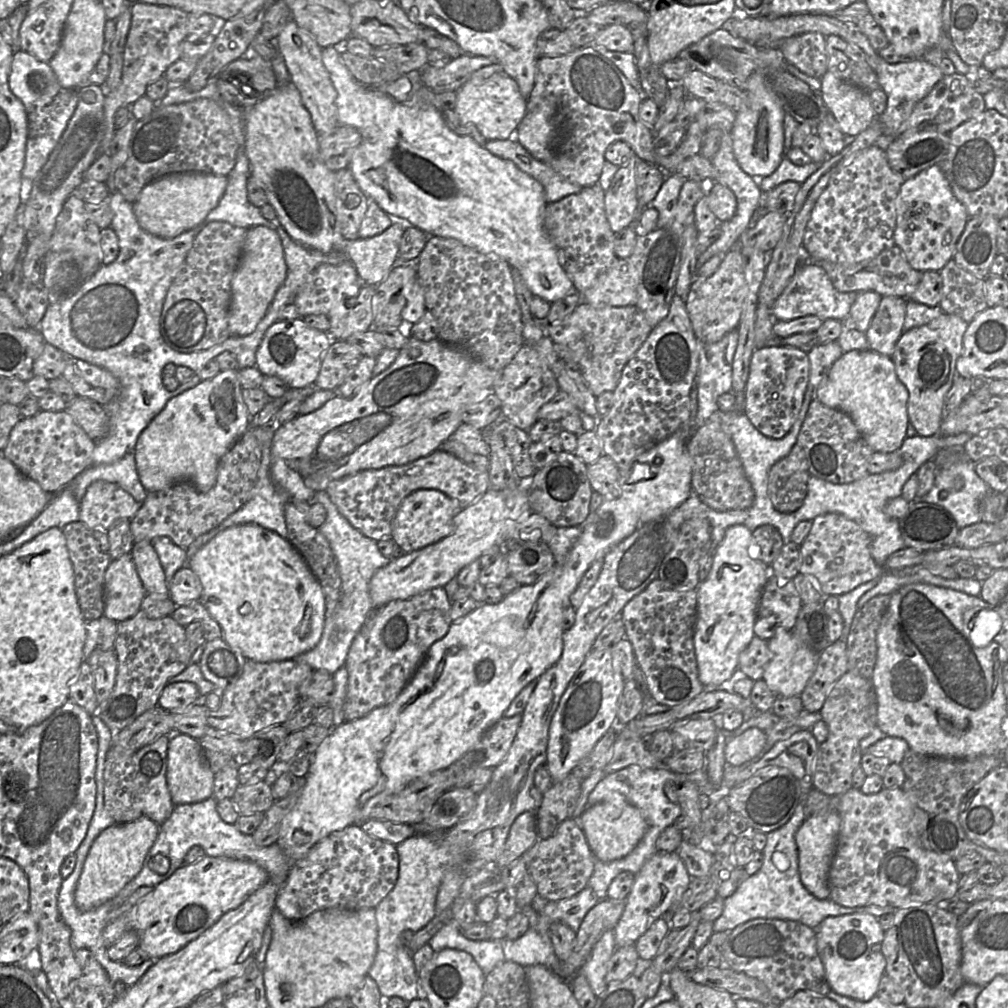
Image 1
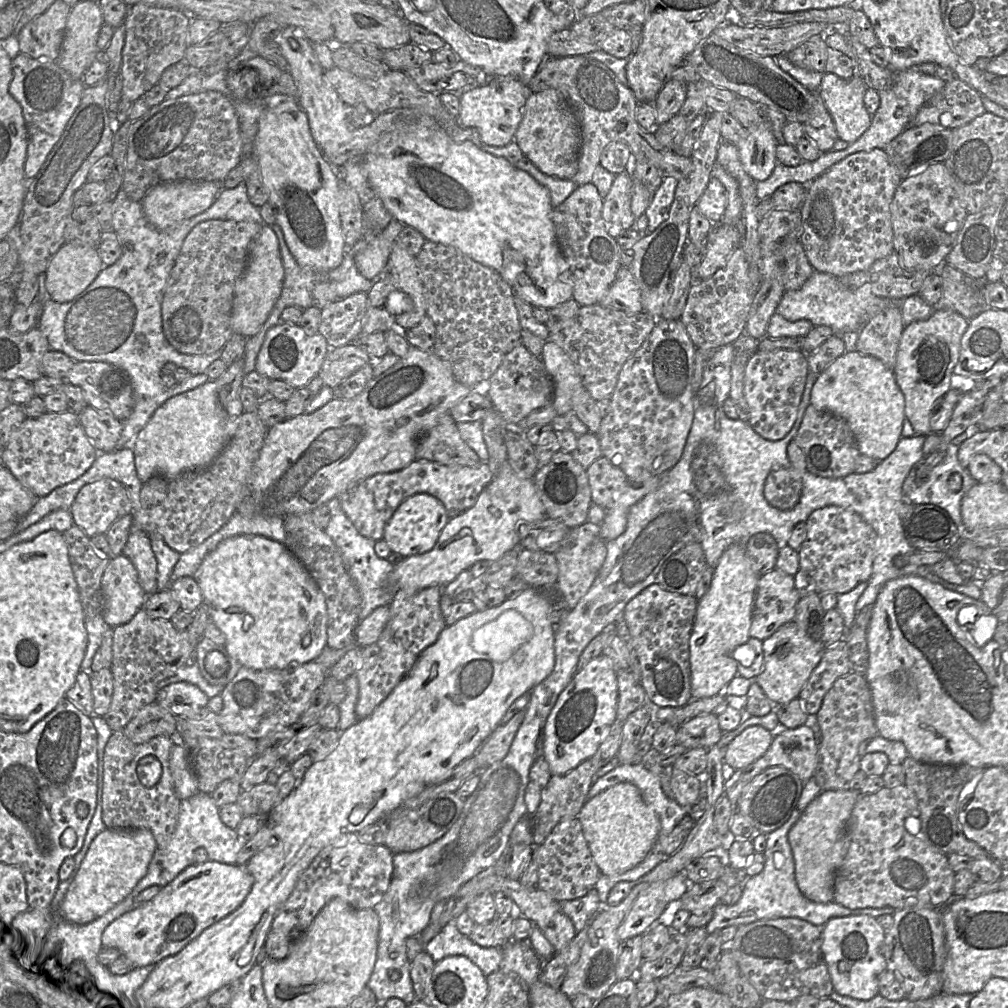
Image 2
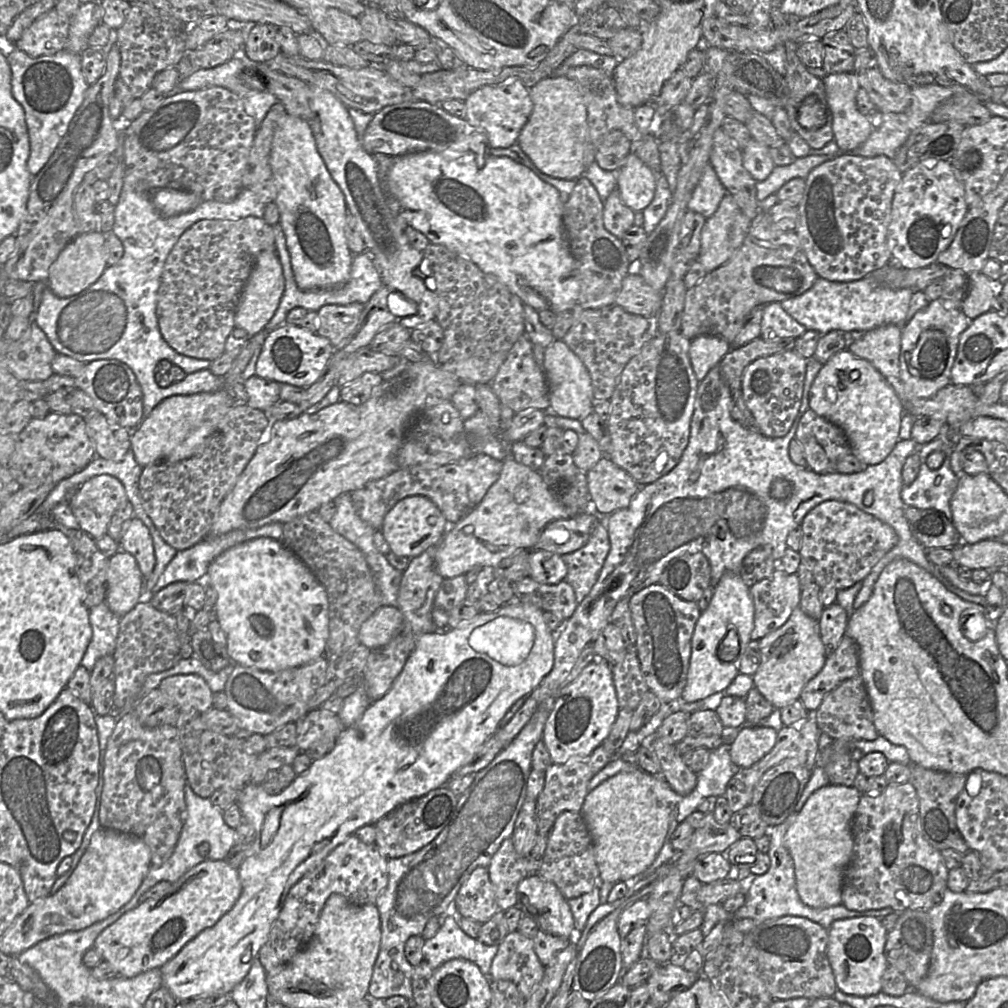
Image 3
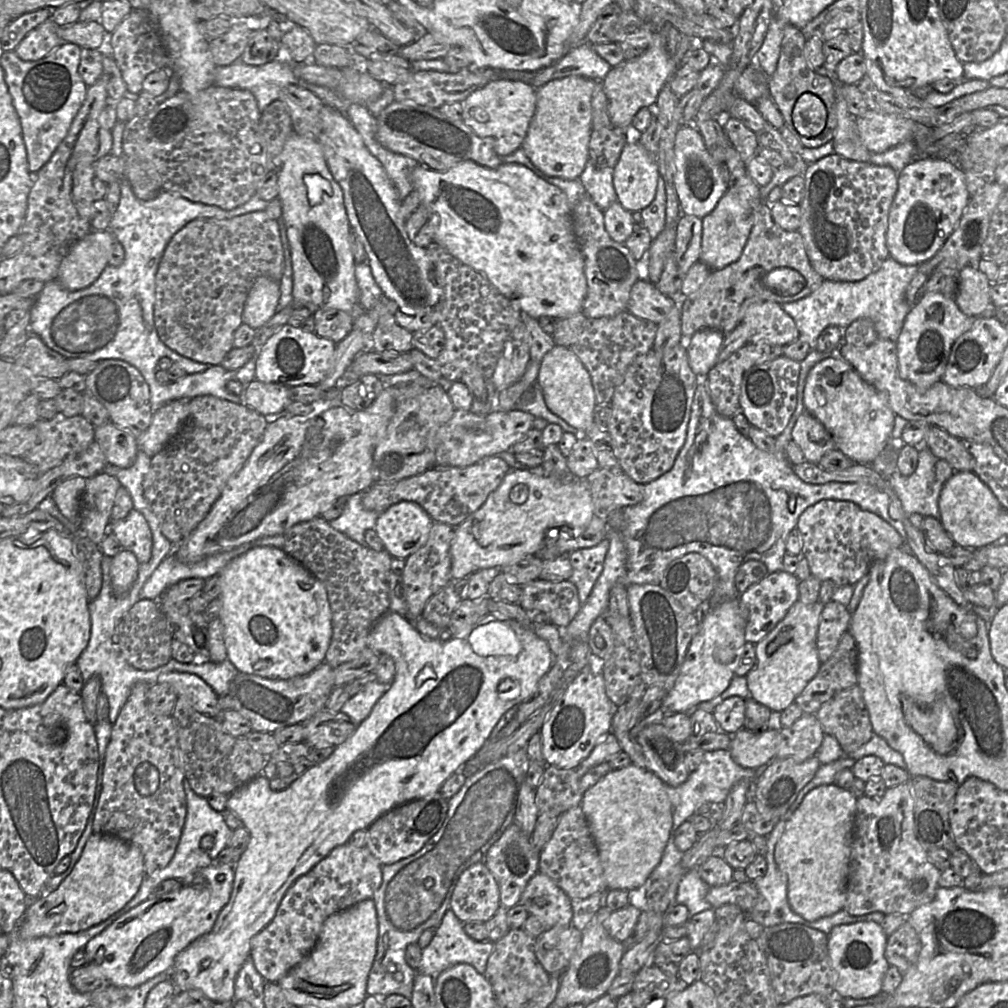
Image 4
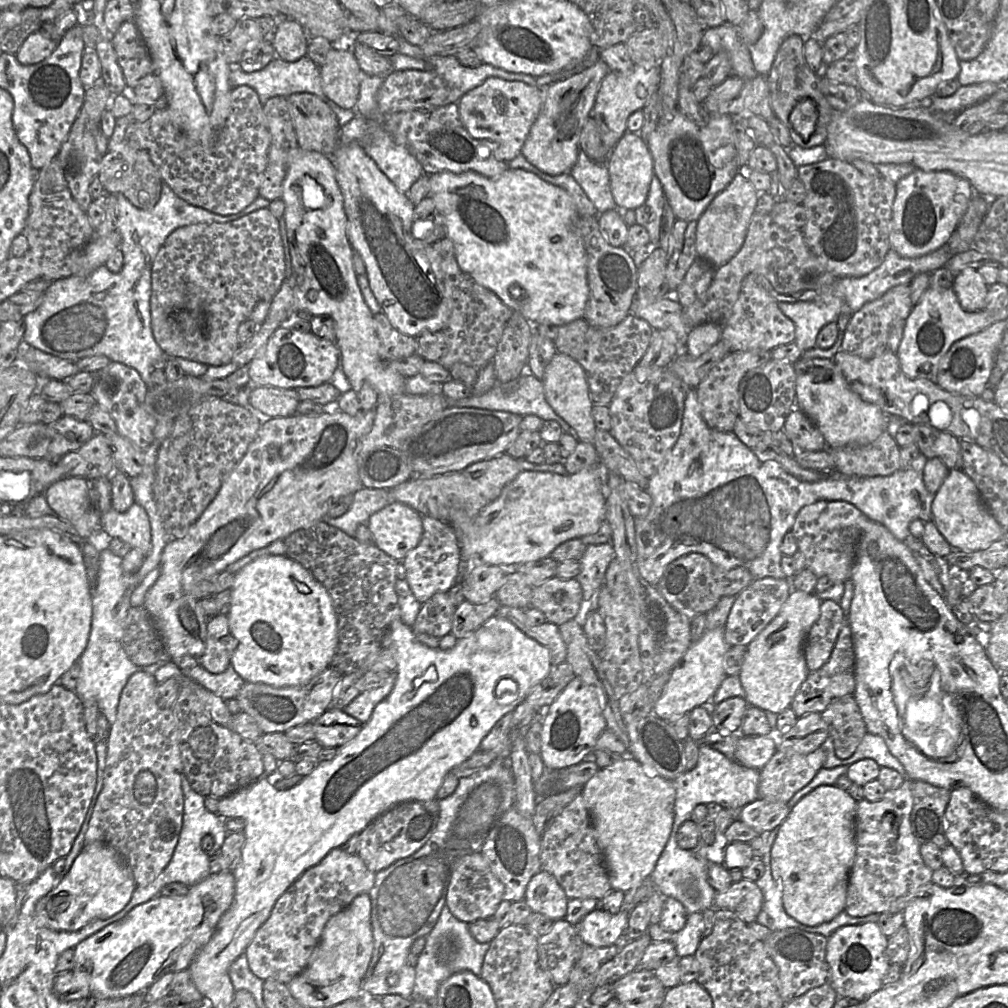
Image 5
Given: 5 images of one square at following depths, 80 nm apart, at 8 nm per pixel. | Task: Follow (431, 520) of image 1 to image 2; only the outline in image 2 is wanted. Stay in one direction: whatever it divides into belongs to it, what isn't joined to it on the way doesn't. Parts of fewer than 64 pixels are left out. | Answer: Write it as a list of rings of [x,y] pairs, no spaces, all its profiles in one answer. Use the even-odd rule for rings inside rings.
[[[417,493],[399,505],[387,522],[382,539],[392,552],[399,553],[405,558],[423,554],[435,546],[448,521],[446,508],[438,498],[427,493]]]

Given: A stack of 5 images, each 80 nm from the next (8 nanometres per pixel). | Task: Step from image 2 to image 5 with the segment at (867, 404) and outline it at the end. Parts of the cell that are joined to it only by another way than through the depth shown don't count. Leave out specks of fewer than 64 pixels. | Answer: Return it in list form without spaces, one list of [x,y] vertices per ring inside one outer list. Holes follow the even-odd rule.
[[[801,357],[793,363],[796,374],[795,408],[804,412],[816,425],[825,438],[827,447],[840,448],[850,444],[869,444],[888,429],[889,417],[877,405],[864,401],[853,392],[845,380],[840,368],[832,359],[804,359]]]

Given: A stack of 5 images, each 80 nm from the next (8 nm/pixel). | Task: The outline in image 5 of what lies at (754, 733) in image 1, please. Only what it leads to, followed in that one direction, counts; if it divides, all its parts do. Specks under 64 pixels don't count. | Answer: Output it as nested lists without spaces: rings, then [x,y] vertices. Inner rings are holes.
[[[738,733],[735,760],[747,768],[761,770],[777,750],[775,735],[744,736]]]

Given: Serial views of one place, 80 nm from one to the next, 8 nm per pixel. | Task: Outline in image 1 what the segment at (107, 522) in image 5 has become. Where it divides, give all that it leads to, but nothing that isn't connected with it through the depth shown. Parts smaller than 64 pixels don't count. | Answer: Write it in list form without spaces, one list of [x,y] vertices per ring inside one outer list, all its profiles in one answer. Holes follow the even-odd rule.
[[[151,541],[135,542],[130,554],[147,594],[169,595],[165,573]]]

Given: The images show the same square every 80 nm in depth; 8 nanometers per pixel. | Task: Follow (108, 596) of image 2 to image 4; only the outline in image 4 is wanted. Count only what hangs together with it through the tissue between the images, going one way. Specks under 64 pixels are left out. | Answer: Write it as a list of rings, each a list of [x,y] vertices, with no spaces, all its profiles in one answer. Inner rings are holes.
[[[122,549],[112,558],[110,576],[116,596],[125,595],[138,577],[140,563],[133,552]]]

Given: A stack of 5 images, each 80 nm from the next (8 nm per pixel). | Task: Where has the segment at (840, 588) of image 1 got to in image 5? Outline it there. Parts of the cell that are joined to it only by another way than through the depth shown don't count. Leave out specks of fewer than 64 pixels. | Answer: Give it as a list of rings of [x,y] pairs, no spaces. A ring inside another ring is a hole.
[[[819,500],[804,506],[798,512],[790,530],[797,547],[809,568],[817,578],[827,576],[834,584],[850,580],[856,558],[856,550],[864,528],[870,519],[855,506],[844,501]]]

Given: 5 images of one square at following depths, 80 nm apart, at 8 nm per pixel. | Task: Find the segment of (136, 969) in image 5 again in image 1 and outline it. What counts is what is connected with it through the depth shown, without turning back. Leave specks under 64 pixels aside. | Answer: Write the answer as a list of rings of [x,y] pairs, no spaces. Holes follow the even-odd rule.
[[[205,855],[192,864],[182,865],[168,879],[157,884],[148,895],[141,898],[129,911],[123,913],[117,919],[109,921],[102,932],[103,943],[108,948],[119,940],[126,931],[135,930],[140,939],[138,947],[144,950],[149,958],[160,959],[179,951],[196,939],[226,912],[241,905],[267,880],[267,872],[255,862]]]

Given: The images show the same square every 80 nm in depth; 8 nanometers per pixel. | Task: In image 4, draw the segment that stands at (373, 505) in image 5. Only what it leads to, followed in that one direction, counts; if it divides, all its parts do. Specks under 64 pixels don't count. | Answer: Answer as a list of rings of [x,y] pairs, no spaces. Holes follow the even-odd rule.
[[[358,492],[348,497],[347,505],[342,515],[329,524],[361,545],[367,545],[365,532],[375,529],[380,512],[367,510],[363,506],[364,492]]]

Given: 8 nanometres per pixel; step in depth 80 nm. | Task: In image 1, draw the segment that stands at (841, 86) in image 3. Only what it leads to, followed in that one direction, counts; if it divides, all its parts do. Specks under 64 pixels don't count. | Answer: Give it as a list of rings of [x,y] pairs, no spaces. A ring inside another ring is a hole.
[[[827,71],[821,78],[820,95],[845,136],[855,137],[876,119],[869,93]]]

